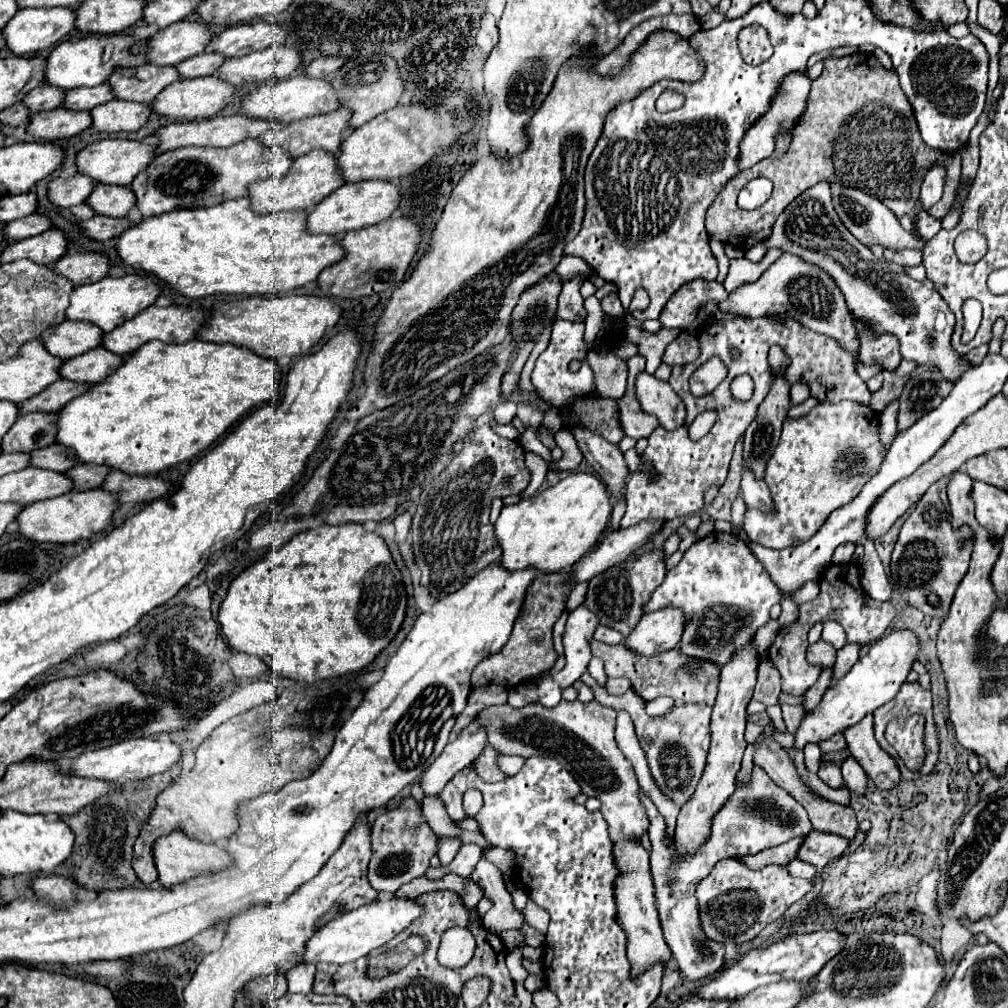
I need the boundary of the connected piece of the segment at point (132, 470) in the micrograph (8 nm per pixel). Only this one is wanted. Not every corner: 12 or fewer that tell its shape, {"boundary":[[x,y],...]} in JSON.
{"boundary":[[147,342],[59,414],[81,462],[155,474],[207,450],[281,368]]}

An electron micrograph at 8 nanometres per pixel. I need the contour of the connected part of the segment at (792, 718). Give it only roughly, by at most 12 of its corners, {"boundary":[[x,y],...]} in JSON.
{"boundary":[[779,704],[787,732],[795,732],[803,718],[801,706]]}

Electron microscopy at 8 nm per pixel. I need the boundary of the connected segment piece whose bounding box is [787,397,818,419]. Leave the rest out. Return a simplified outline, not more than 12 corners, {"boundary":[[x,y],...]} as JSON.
{"boundary":[[812,397],[792,406],[788,418],[807,415],[818,401]]}

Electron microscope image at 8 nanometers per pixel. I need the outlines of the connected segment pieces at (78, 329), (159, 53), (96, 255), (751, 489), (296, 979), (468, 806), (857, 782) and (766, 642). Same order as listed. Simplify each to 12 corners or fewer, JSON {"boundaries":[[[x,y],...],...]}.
{"boundaries":[[[65,320],[41,340],[67,360],[97,348],[103,330],[91,322]],[[175,22],[151,38],[149,60],[175,66],[203,54],[215,34]],[[101,252],[67,254],[55,272],[75,286],[99,282],[109,274]],[[747,468],[741,494],[747,506],[771,508],[767,484]],[[299,964],[287,972],[291,992],[309,994],[313,988],[315,966]],[[467,790],[463,806],[473,816],[481,806],[483,798],[477,790]],[[849,754],[841,762],[845,784],[863,794],[865,772]],[[777,620],[755,634],[755,650],[759,660],[765,658],[769,646],[779,632]]]}

